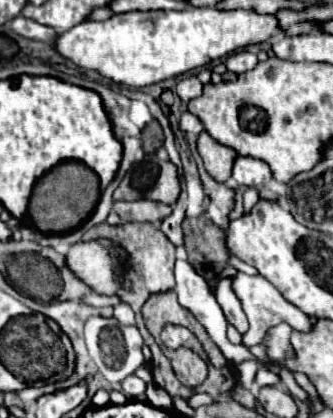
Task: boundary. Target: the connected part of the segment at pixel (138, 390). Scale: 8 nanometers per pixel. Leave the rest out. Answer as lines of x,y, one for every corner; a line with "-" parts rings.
128,375
128,377
122,381
122,391
124,391
124,395
126,395
128,399
138,399
140,395
144,395
146,383
144,383
140,377
136,377
136,375

